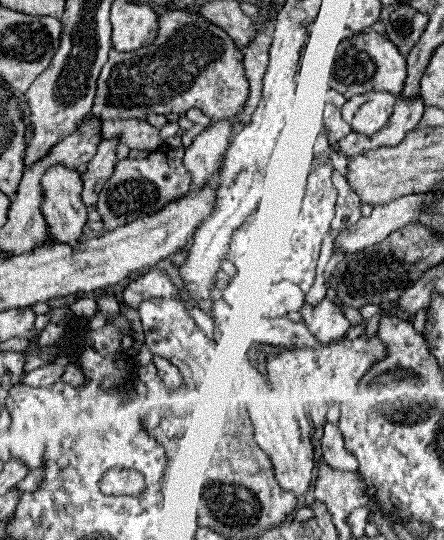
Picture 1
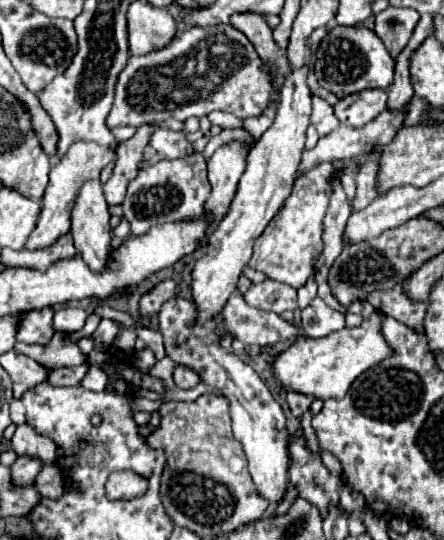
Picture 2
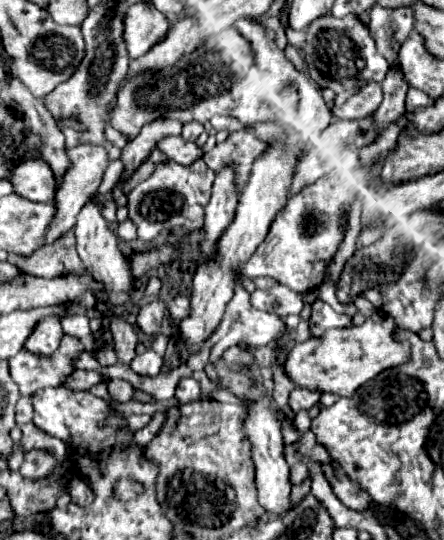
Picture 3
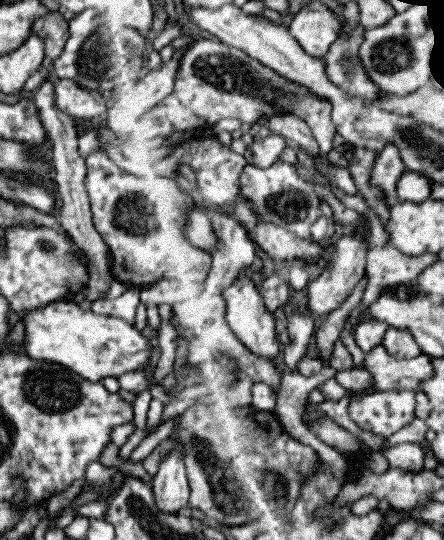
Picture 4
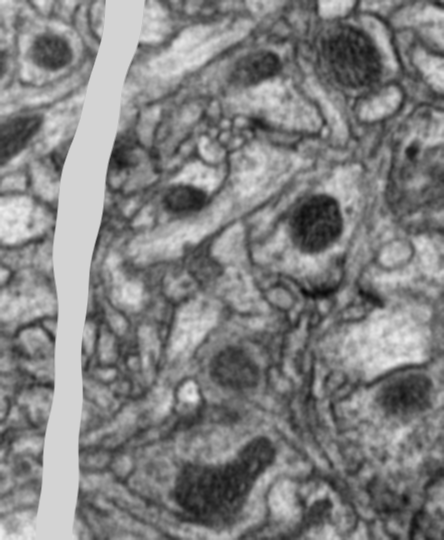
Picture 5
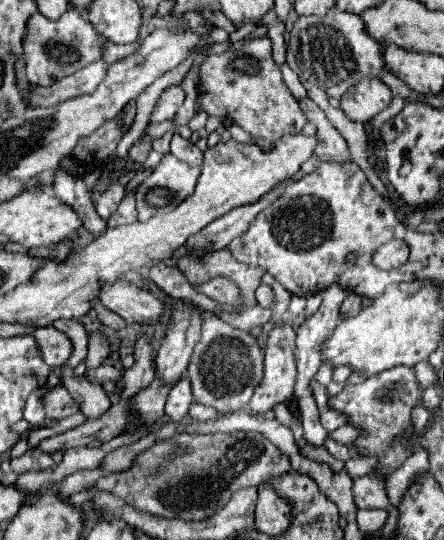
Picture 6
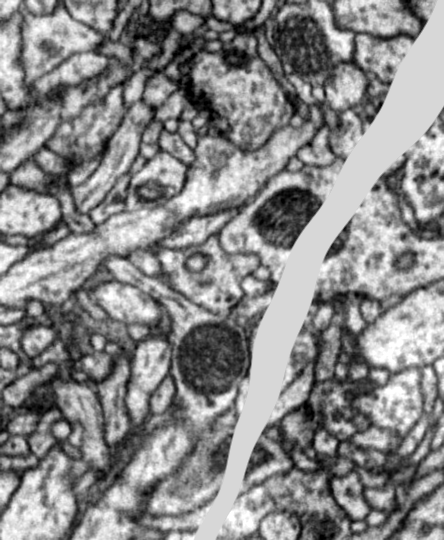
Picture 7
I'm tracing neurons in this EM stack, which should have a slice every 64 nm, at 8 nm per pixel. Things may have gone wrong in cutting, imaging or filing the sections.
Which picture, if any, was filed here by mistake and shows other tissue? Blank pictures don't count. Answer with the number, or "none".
none

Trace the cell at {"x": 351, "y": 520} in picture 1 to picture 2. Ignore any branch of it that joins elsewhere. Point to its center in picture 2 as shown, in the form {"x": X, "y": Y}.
{"x": 341, "y": 531}

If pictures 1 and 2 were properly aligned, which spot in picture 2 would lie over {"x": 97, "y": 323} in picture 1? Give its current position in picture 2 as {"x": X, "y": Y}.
{"x": 112, "y": 325}

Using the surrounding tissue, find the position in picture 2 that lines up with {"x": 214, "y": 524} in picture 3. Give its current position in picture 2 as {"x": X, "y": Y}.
{"x": 210, "y": 520}

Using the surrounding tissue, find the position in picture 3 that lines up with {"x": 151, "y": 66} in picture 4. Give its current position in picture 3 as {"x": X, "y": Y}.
{"x": 289, "y": 56}

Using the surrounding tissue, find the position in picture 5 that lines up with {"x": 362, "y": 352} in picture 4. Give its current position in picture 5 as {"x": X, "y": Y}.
{"x": 92, "y": 347}

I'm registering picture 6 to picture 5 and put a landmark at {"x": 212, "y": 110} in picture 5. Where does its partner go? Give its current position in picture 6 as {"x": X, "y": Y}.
{"x": 185, "y": 109}

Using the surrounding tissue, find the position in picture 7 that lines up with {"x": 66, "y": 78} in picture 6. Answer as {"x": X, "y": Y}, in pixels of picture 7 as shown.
{"x": 49, "y": 70}

